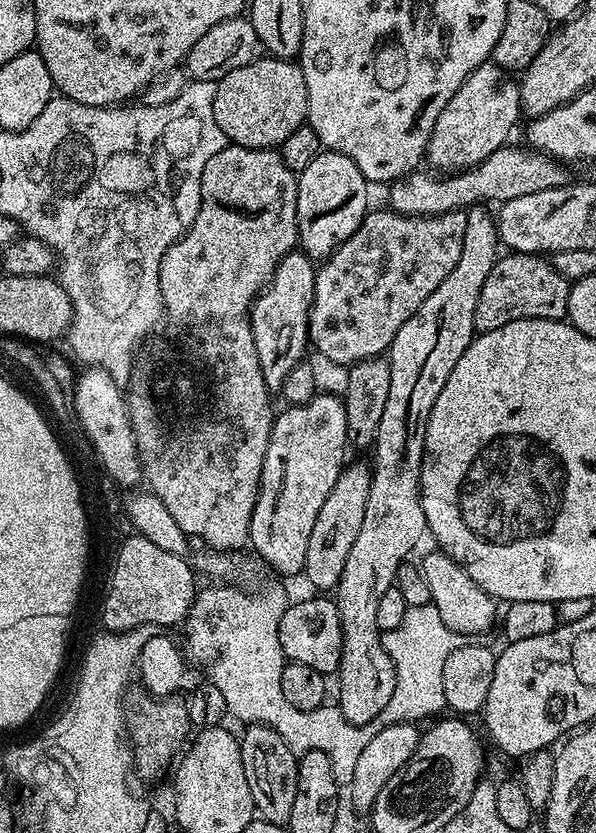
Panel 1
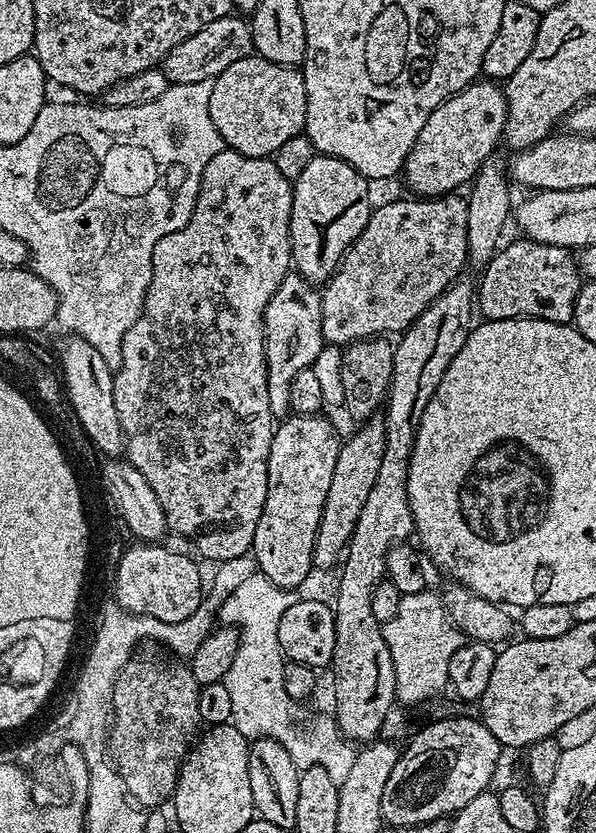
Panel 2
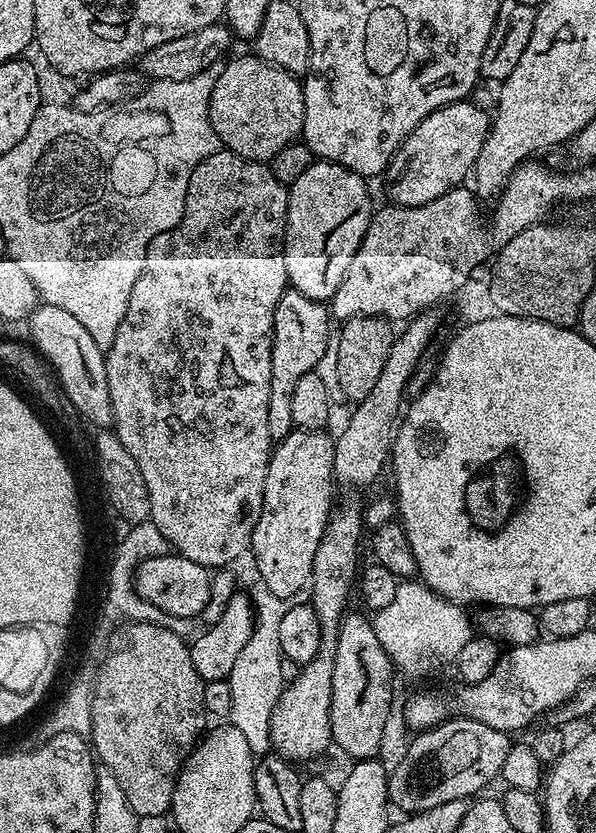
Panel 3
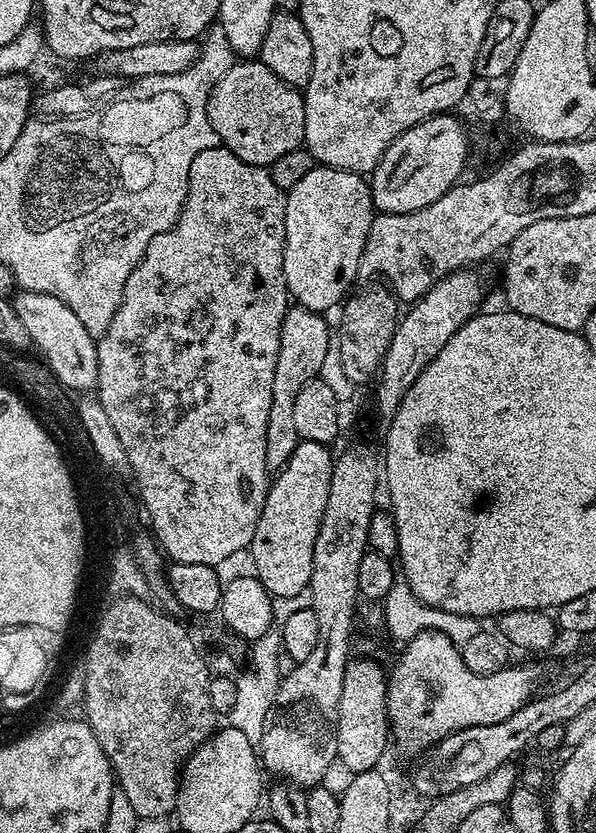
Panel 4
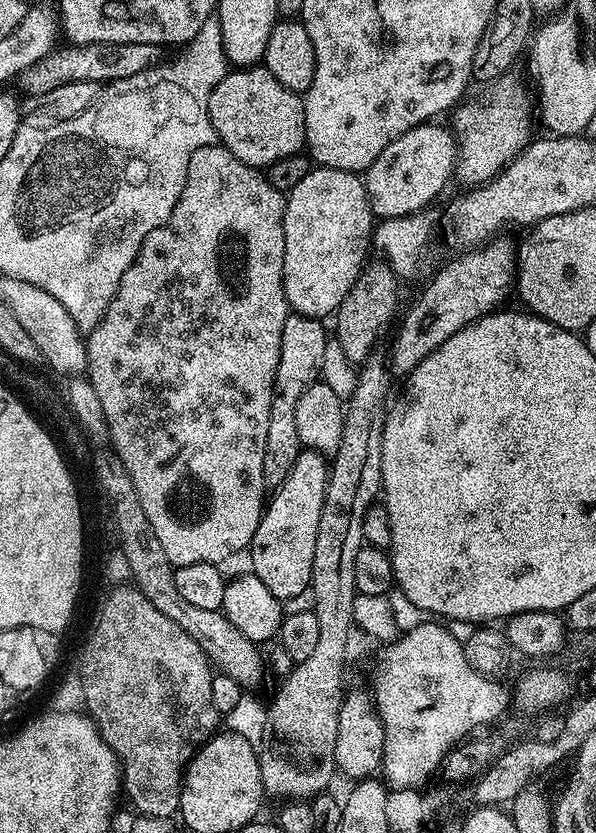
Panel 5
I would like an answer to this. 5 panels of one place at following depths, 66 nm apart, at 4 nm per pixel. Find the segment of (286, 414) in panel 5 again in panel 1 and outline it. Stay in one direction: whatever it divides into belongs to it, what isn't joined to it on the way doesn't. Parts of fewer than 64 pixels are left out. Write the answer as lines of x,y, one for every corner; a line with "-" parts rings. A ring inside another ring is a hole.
302,250
287,252
252,304
254,346
258,350
258,366
262,366
262,378
269,393
279,393
286,374
301,364
309,351
308,315
312,309
315,281
314,262

